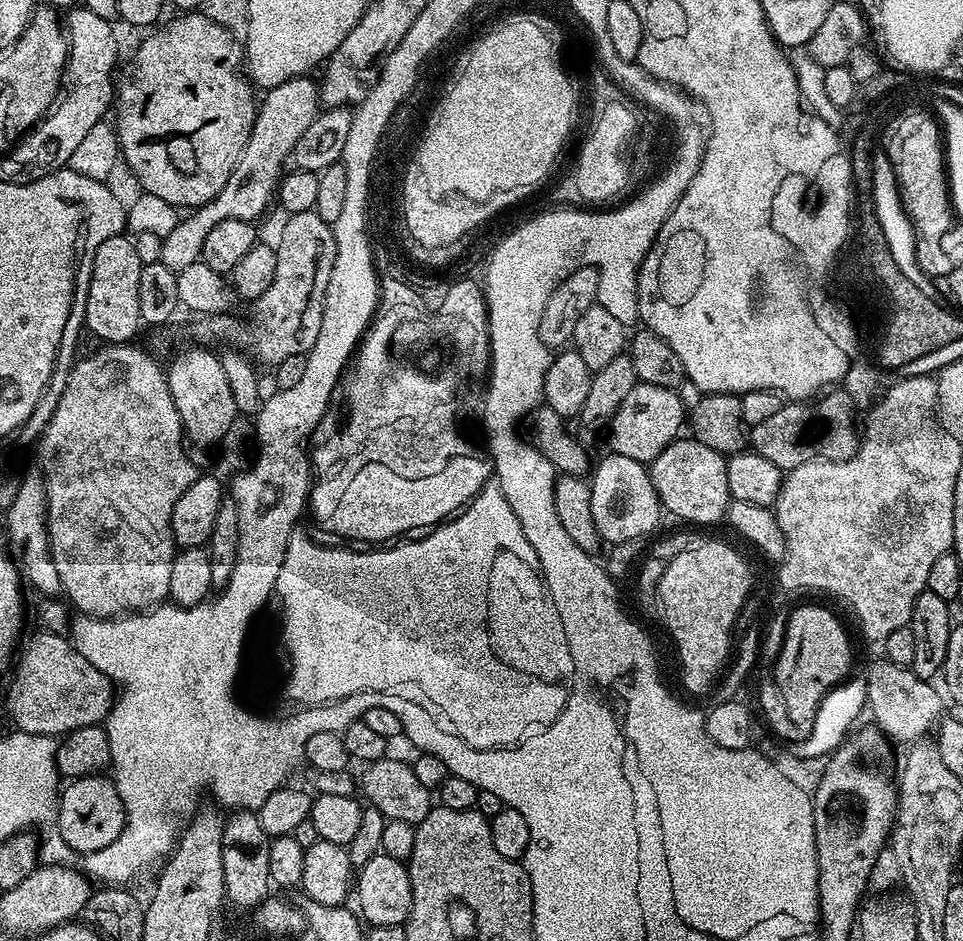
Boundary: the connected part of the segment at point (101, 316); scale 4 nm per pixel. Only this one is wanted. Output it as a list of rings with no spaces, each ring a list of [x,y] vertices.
[[[117,234],[106,238],[94,254],[90,274],[90,290],[86,290],[84,328],[92,331],[104,344],[127,344],[135,341],[142,329],[138,310],[138,278],[142,267],[140,252],[127,240],[127,235]]]

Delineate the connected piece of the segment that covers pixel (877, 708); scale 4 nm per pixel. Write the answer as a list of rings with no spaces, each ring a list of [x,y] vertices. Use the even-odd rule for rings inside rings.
[[[881,662],[866,672],[868,678],[867,711],[872,711],[875,727],[879,728],[889,741],[919,741],[927,737],[928,731],[936,724],[940,716],[940,696],[935,683],[918,678],[911,667],[902,664]]]

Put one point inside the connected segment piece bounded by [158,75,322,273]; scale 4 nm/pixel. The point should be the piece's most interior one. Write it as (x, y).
(282, 117)

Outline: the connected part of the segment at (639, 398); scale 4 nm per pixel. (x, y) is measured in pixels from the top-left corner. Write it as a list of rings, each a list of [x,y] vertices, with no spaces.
[[[636,383],[622,398],[618,410],[607,425],[609,449],[622,454],[622,458],[634,458],[634,462],[645,466],[651,465],[662,450],[681,435],[680,427],[686,424],[686,409],[680,400],[680,393],[675,388],[650,386]]]

